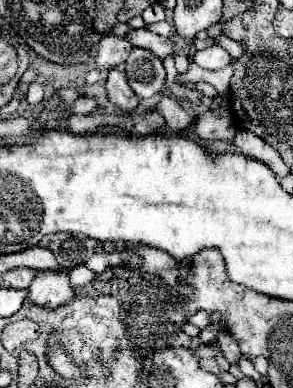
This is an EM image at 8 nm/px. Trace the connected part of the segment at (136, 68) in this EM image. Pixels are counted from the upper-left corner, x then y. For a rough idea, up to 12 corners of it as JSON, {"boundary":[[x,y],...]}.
{"boundary":[[141,47],[125,61],[129,87],[151,99],[165,87],[163,61]]}

